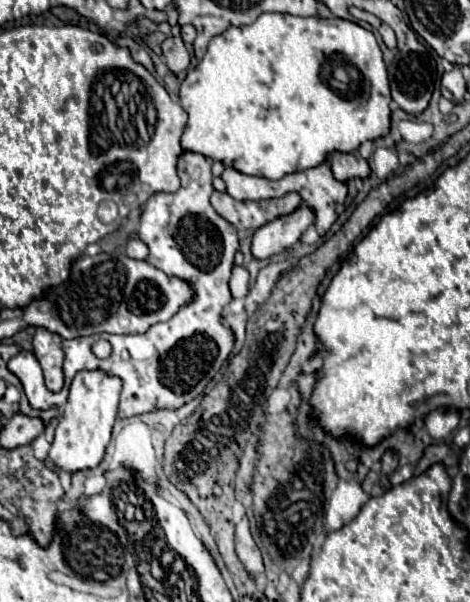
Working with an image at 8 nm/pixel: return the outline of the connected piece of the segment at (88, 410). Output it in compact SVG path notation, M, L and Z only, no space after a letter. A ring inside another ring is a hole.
M81 371L75 375L69 399L63 407L63 417L55 431L55 441L49 451L49 461L53 461L57 469L63 469L69 475L73 475L79 471L95 469L103 461L105 449L111 441L111 429L117 419L119 391L121 391L121 379L109 377L103 371ZM95 425L107 425L107 429Z

